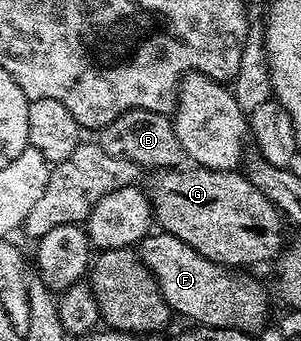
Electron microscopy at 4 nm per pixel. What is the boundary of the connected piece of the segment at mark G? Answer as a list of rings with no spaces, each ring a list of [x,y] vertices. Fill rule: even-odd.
[[[180,167],[156,172],[152,177],[155,178],[151,181],[149,196],[154,224],[162,232],[181,239],[181,243],[189,243],[189,247],[193,247],[193,251],[197,251],[205,259],[228,267],[251,267],[247,265],[274,262],[283,252],[283,214],[277,206],[269,203],[269,199],[265,199],[265,195],[261,195],[261,191],[257,191],[257,187],[253,187],[253,183],[249,183],[242,172],[221,173],[216,169]]]

